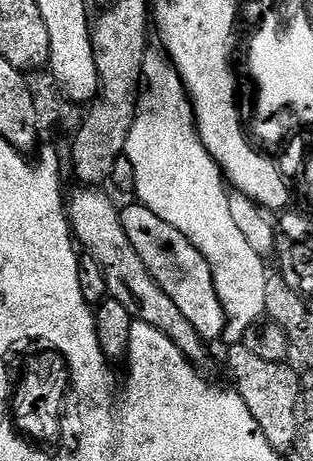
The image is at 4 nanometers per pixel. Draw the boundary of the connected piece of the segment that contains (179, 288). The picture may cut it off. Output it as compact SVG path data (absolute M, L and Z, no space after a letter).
M140 203L132 204L121 209L123 231L127 231L131 247L139 251L139 259L147 263L147 271L151 271L155 283L159 283L159 287L163 287L163 291L171 295L175 307L183 311L183 315L193 324L197 334L209 343L221 339L227 332L227 318L207 259L182 233L175 231L171 223L163 223L163 219L155 215L155 211Z

